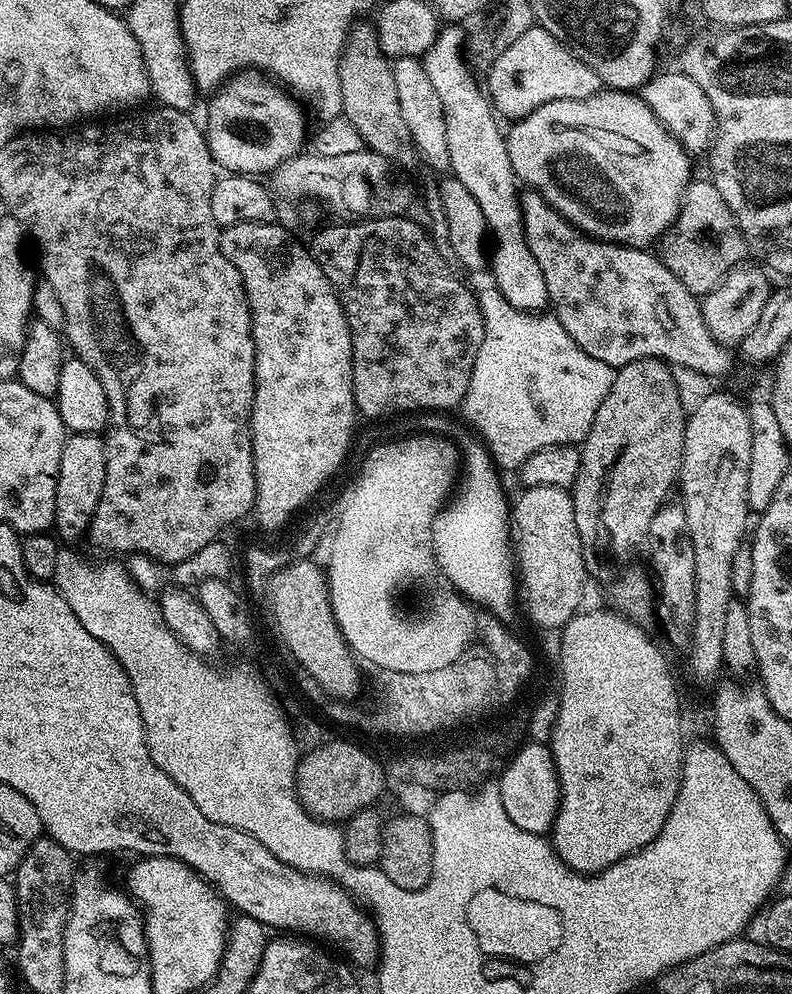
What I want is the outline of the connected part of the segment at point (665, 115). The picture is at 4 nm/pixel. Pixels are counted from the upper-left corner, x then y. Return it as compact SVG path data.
M679 70L655 73L642 86L640 96L663 124L665 131L671 133L686 152L703 153L711 145L711 139L716 132L716 113L702 88L688 75Z

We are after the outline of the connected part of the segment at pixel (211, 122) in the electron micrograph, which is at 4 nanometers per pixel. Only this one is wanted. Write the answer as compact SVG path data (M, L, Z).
M259 70L237 72L216 89L211 100L206 135L210 154L225 173L240 172L255 177L259 177L260 172L271 174L280 163L305 147L305 109L301 101L265 73Z

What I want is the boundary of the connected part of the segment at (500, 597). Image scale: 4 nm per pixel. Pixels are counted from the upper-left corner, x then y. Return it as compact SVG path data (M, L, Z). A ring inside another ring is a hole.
M409 412L403 417L405 433L447 436L459 450L462 461L458 487L433 522L433 554L436 555L441 574L465 600L485 608L502 621L512 622L516 612L518 616L518 572L514 567L514 545L510 539L510 500L504 497L504 488L500 485L501 473L483 440L467 423L459 419L456 421L452 416L455 415L448 412Z

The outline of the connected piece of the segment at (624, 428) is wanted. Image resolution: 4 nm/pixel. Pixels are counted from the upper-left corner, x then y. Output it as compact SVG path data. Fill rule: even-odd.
M642 358L615 369L615 374L610 394L602 398L602 406L598 406L598 414L594 414L590 434L579 445L578 478L570 489L574 502L574 526L578 526L587 571L591 575L593 572L600 580L608 581L613 576L607 564L624 560L639 544L641 547L647 541L654 514L669 503L671 496L668 495L674 492L680 478L686 430L686 407L680 397L680 388L676 385L677 373L663 360Z

